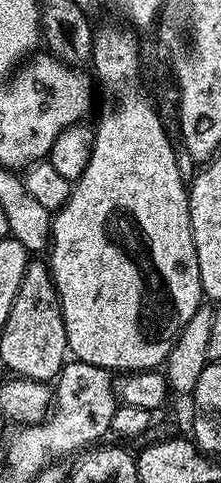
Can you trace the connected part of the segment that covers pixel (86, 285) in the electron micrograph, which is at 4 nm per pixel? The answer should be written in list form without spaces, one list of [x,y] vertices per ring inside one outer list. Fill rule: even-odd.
[[[99,26],[95,31],[93,52],[90,65],[93,69],[97,86],[103,89],[107,103],[99,114],[99,123],[94,123],[95,139],[93,140],[93,156],[89,156],[89,165],[85,172],[71,187],[69,200],[57,211],[51,219],[49,235],[49,269],[55,291],[61,304],[61,316],[65,320],[65,336],[67,349],[78,361],[93,364],[97,368],[105,368],[112,372],[134,372],[136,370],[154,370],[166,363],[169,352],[185,324],[189,324],[189,316],[197,312],[204,301],[205,295],[201,288],[201,272],[197,268],[197,248],[193,244],[193,228],[191,227],[191,209],[189,208],[189,186],[183,182],[183,174],[179,171],[179,158],[171,147],[171,138],[155,111],[149,95],[143,91],[139,83],[139,42],[135,39],[136,31],[123,26]]]

